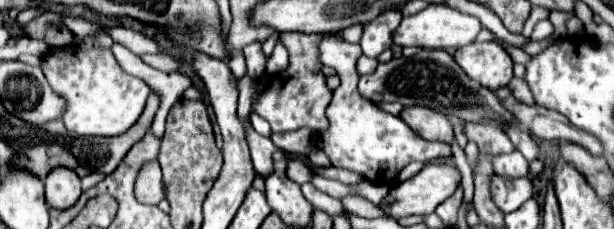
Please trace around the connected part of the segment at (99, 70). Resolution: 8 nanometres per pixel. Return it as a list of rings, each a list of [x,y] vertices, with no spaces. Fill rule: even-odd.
[[[54,48],[42,58],[40,68],[52,90],[66,100],[66,112],[62,114],[64,126],[82,136],[124,134],[138,120],[152,92],[144,80],[126,74],[118,66],[110,48]]]

